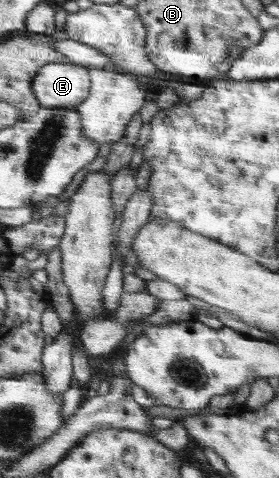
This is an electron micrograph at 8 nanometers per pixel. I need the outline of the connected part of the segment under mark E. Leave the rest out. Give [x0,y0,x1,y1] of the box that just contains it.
[34,63,90,108]

